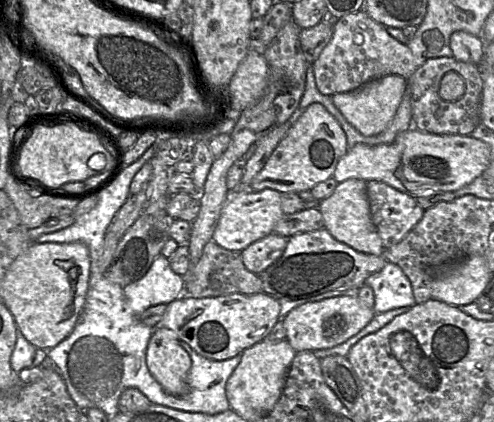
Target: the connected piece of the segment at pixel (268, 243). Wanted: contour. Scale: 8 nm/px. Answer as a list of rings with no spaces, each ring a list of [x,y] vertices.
[[[272,233],[241,251],[244,266],[253,274],[259,275],[283,254],[288,238]]]

